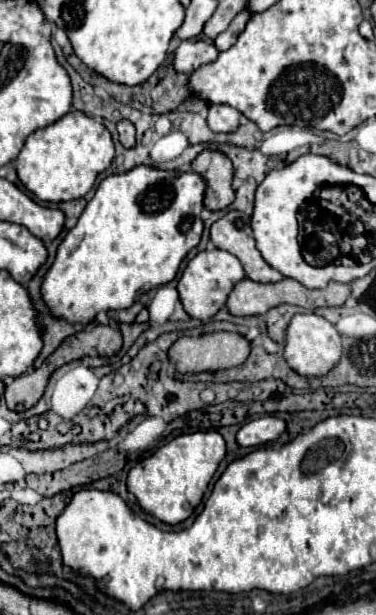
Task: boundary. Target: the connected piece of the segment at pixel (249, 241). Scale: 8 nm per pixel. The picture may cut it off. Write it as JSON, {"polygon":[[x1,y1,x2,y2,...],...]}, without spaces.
{"polygon":[[228,211,222,219,218,219,210,227,210,241,240,259,244,265,246,277,258,283,276,283,282,281,284,275,270,267,260,251,256,249,256,239,252,235,250,217,242,211]]}

